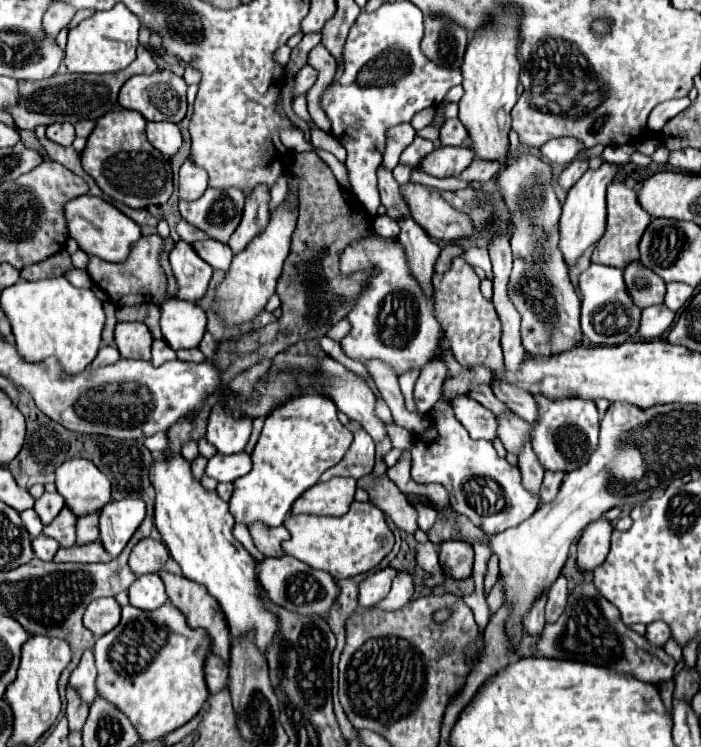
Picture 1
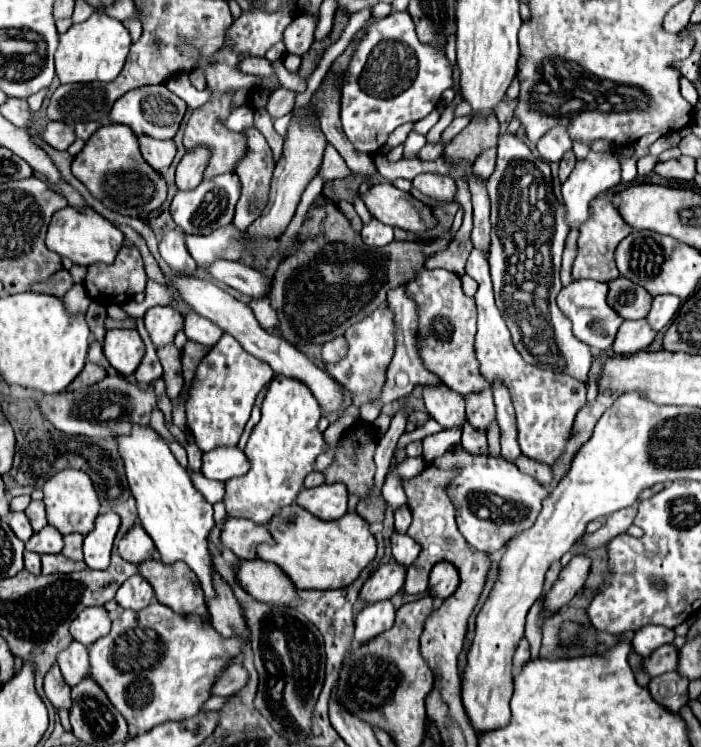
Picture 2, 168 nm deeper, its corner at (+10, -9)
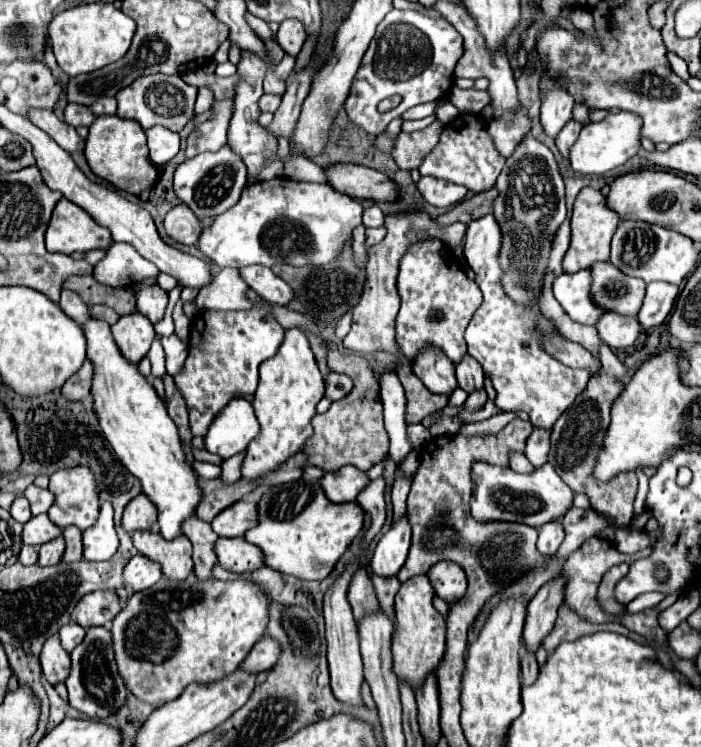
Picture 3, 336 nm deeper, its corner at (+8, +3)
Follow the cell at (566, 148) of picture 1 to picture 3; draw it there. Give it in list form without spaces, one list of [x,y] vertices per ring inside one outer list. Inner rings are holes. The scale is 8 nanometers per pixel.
[[[541,80],[541,126],[547,136],[555,138],[559,130],[573,118],[573,98],[559,88],[555,80]]]

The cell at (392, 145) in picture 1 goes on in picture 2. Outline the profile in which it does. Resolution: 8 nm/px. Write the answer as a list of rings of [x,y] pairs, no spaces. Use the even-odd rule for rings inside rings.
[[[409,122],[409,124],[403,124],[401,128],[395,128],[395,132],[389,136],[389,140],[387,140],[387,146],[399,146],[399,144],[403,144],[403,140],[407,138],[407,134],[413,130],[413,122]]]

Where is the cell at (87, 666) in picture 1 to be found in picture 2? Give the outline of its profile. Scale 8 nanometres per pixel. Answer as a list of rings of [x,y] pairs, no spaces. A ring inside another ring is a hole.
[[[71,642],[65,650],[57,654],[57,664],[69,686],[81,682],[89,674],[89,654],[81,642]]]

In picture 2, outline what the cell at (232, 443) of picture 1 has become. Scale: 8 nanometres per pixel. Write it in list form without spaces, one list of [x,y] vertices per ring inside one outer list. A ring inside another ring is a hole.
[[[223,334],[221,340],[199,362],[197,374],[191,382],[187,400],[187,426],[195,438],[195,444],[203,452],[209,452],[217,446],[235,446],[249,420],[257,394],[273,376],[275,372],[269,368],[269,364],[245,352],[245,348],[233,336]]]

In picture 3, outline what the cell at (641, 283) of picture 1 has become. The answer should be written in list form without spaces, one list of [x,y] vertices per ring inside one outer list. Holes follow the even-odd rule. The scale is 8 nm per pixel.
[[[609,262],[595,264],[591,272],[593,272],[591,294],[601,308],[625,316],[633,316],[639,312],[645,296],[643,280],[619,272],[619,268],[615,268]]]

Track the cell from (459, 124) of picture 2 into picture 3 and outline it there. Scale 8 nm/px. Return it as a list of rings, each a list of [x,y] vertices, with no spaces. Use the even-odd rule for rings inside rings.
[[[453,88],[451,94],[449,94],[449,102],[451,102],[461,114],[479,114],[479,112],[491,102],[491,98],[489,98],[487,92]]]

